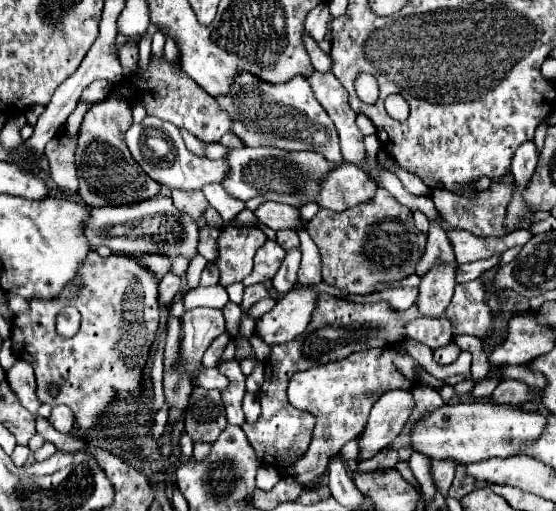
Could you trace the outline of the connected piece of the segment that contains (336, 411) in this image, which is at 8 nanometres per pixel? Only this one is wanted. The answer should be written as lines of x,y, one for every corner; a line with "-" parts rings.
372,348
294,374
294,378
300,378
300,410
312,412
316,424
308,452
294,464
294,470
286,470
286,474
294,474
302,486
324,476
328,456
336,454
344,442
356,438
364,430
374,402
388,390
416,384
416,368
418,364
408,354
398,354
392,348

